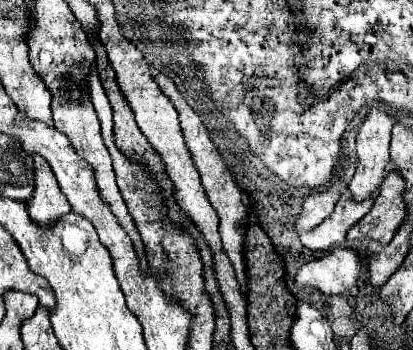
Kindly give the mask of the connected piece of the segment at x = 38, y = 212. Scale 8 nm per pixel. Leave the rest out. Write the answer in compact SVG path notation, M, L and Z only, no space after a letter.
M34 157L34 165L36 165L36 189L26 207L36 223L52 225L58 217L70 213L70 203L64 199L48 161L44 157Z

